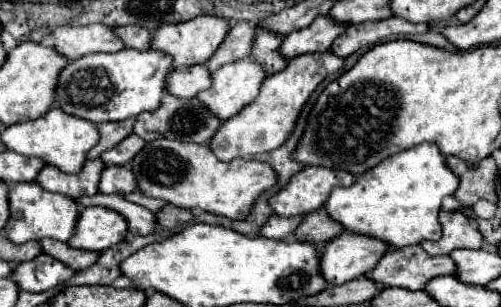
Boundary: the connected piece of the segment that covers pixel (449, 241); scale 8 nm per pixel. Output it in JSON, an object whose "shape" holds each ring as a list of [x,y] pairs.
{"shape":[[[461,211],[439,213],[439,223],[443,227],[441,239],[421,243],[429,255],[449,255],[455,249],[481,249],[481,233]]]}

